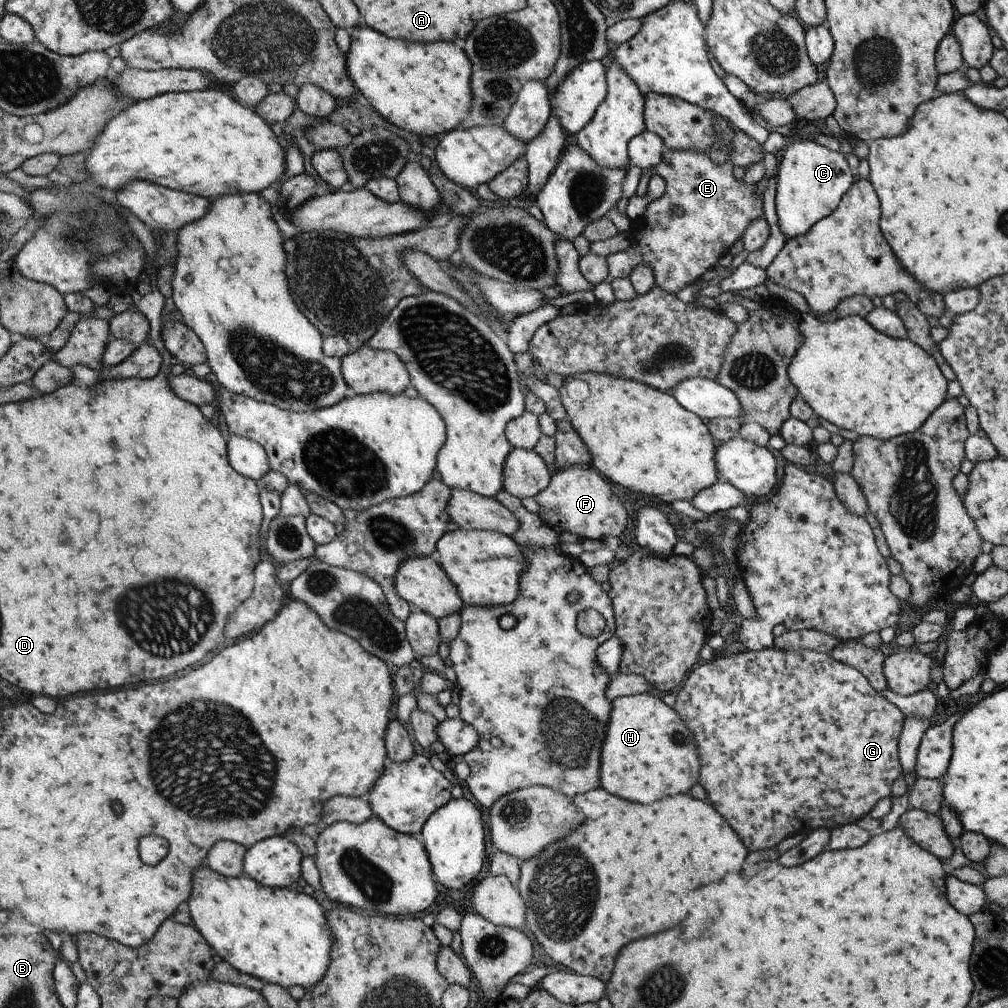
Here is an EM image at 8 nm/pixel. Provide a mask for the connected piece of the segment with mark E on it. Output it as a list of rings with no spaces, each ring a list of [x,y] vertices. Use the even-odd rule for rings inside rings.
[[[665,148],[662,161],[656,167],[642,171],[642,177],[635,193],[645,197],[650,190],[650,178],[658,174],[666,181],[664,195],[649,203],[644,218],[632,221],[631,246],[623,252],[618,251],[606,257],[610,279],[628,277],[635,266],[648,265],[653,270],[655,286],[658,285],[667,293],[676,295],[685,286],[702,278],[704,272],[718,269],[718,259],[728,254],[732,245],[738,239],[743,238],[748,225],[753,220],[764,217],[763,198],[757,194],[756,185],[747,185],[742,179],[736,179],[733,167],[730,160],[724,164],[714,163],[708,153],[675,151]],[[675,206],[684,208],[681,216],[672,216]]]

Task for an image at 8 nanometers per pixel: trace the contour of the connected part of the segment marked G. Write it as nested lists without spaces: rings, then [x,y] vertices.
[[[774,646],[761,651],[746,650],[730,656],[718,653],[711,661],[691,670],[676,696],[673,709],[680,715],[696,741],[700,761],[700,784],[707,792],[707,799],[730,823],[750,852],[776,847],[782,840],[795,834],[809,834],[817,828],[832,830],[858,822],[874,808],[878,800],[892,796],[892,783],[903,775],[899,759],[899,736],[905,714],[883,693],[875,691],[859,670],[838,662],[830,653],[810,649],[783,651]]]

